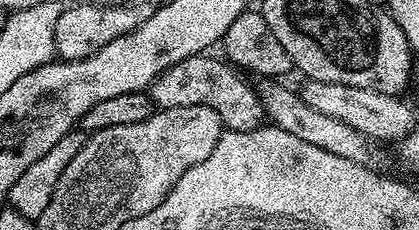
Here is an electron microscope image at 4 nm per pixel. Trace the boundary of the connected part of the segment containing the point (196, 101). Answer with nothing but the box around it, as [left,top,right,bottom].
[147,55,266,133]

